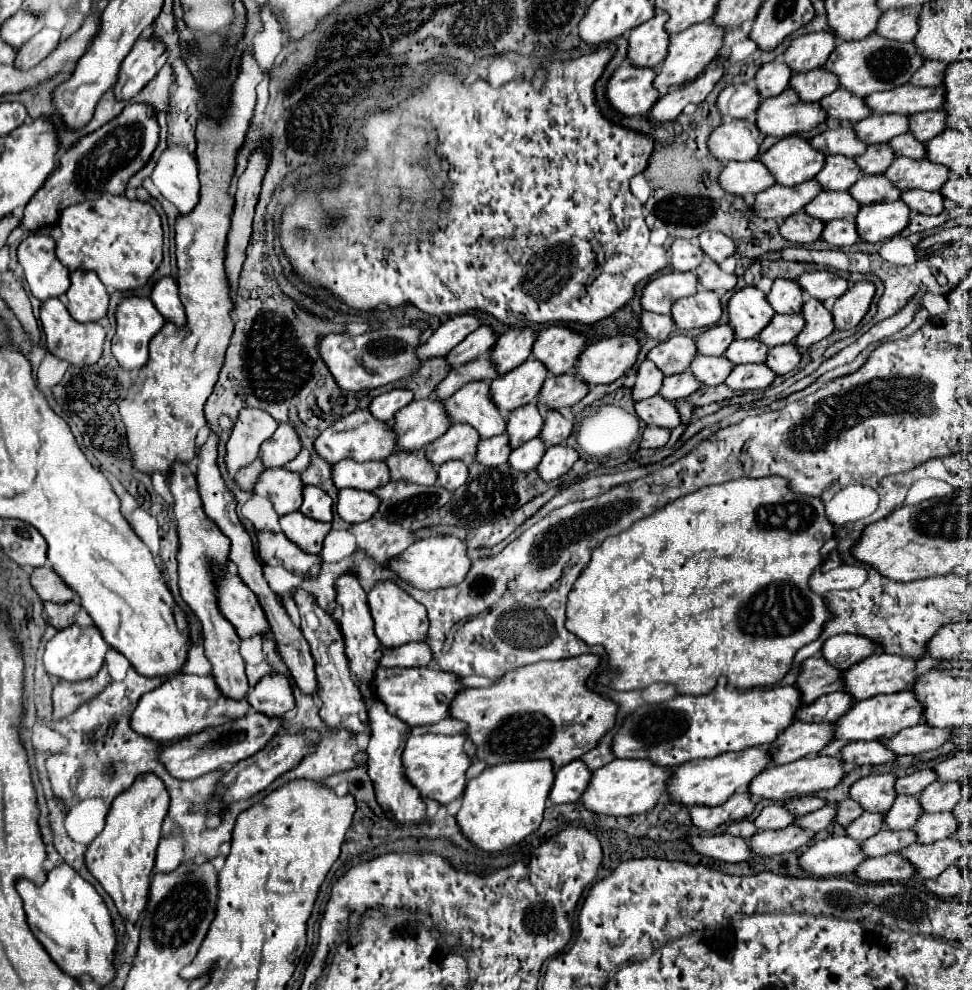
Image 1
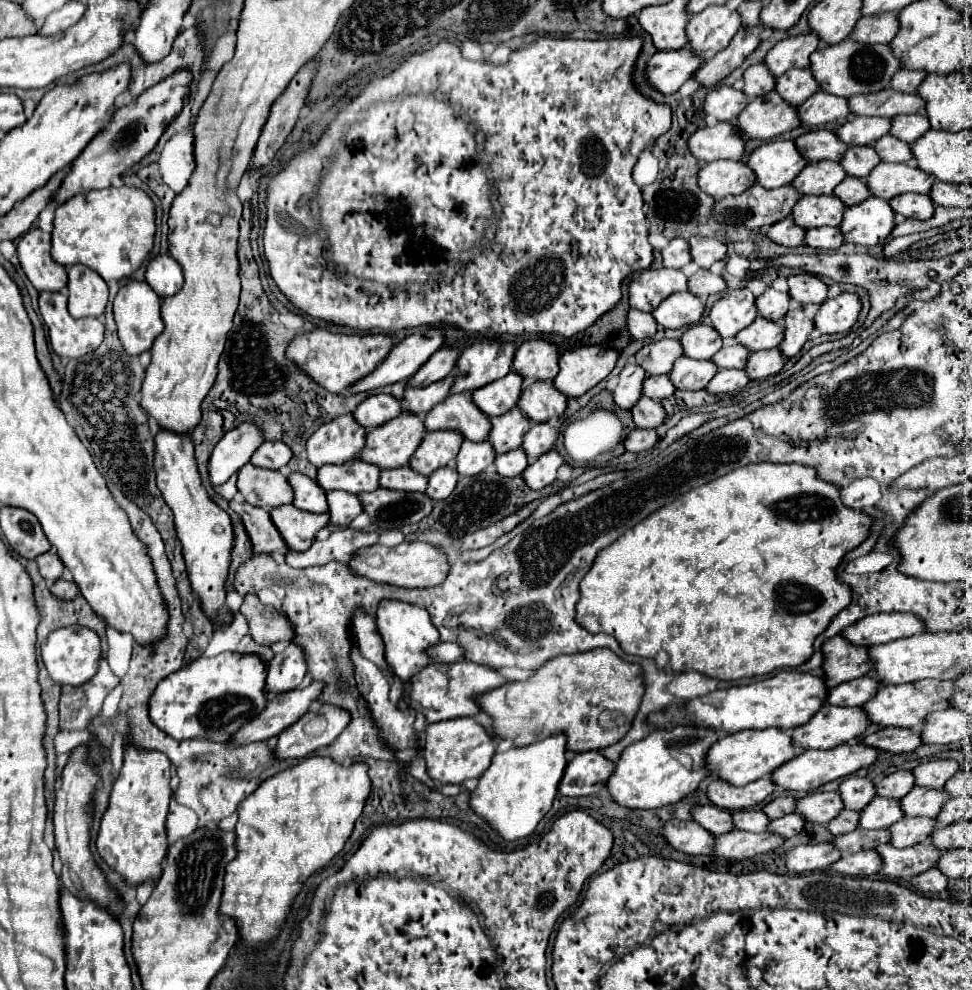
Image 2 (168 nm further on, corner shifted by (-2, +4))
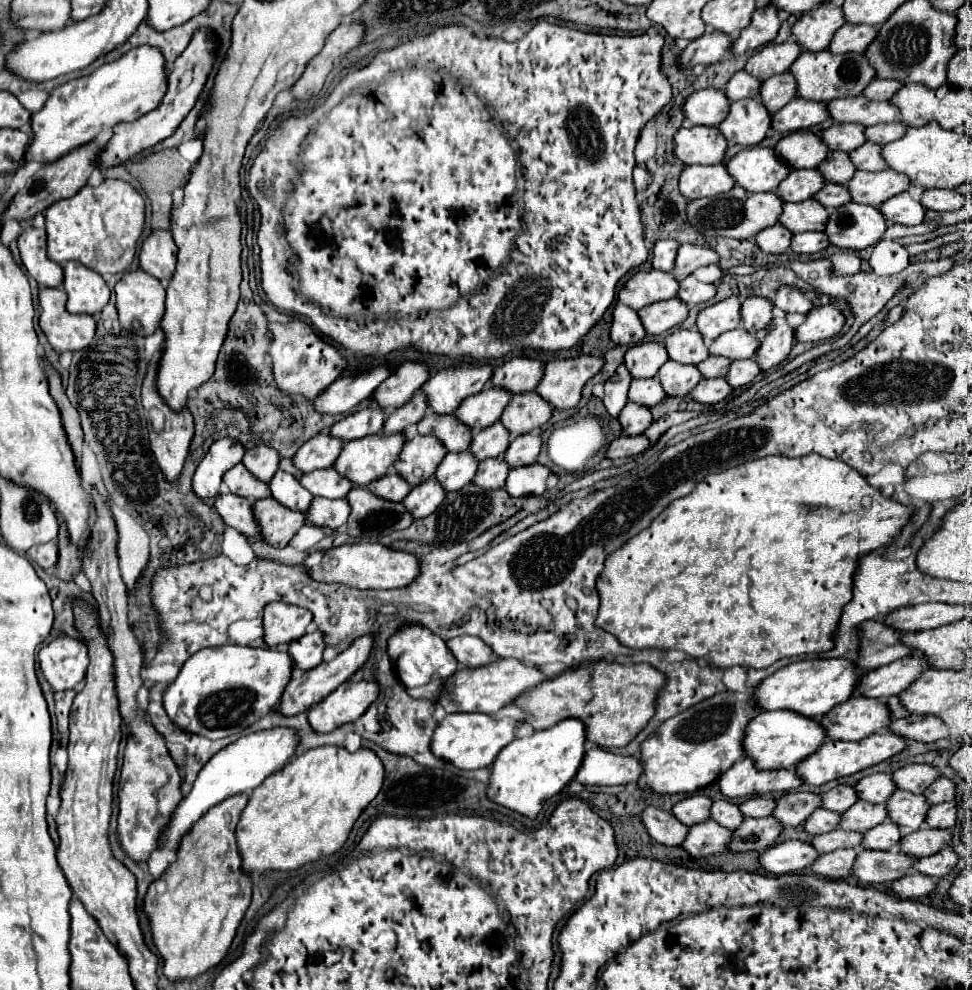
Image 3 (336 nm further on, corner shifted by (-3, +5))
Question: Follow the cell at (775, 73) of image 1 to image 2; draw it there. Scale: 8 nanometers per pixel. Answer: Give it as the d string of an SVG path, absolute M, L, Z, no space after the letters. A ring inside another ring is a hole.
M763 63L749 67L749 69L743 73L743 81L745 81L743 93L745 93L749 99L759 97L759 95L765 95L765 93L769 93L769 91L775 89L775 79L771 77L769 69L767 69Z

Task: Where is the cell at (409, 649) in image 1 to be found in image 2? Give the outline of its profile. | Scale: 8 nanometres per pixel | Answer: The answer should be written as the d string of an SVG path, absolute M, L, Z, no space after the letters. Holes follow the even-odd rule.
M437 643L429 647L429 657L433 663L455 663L465 659L465 651L457 643Z

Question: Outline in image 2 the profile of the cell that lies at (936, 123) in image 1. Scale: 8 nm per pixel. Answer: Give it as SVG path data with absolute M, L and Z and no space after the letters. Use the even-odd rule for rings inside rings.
M901 115L901 117L895 117L891 121L891 129L889 133L905 143L913 143L917 141L925 131L929 131L929 121L925 115Z

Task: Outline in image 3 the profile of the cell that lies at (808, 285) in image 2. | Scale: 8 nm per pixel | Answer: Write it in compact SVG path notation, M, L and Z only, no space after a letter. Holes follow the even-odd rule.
M780 286L774 304L784 312L810 312L814 308L812 298L796 286Z

